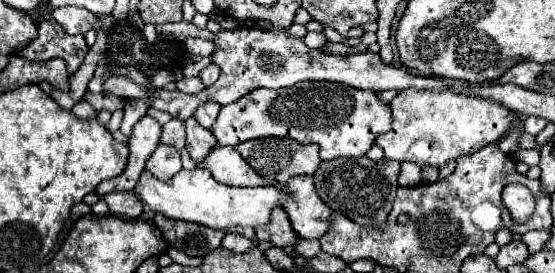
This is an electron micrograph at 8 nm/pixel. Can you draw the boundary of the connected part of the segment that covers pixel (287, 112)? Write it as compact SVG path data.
M297 82L291 88L279 88L279 90L267 90L259 88L253 90L251 94L239 98L233 104L227 104L221 108L219 118L211 132L217 138L219 146L237 146L245 140L253 138L269 138L269 136L279 136L279 138L293 138L299 144L319 144L321 146L321 160L333 160L333 158L359 158L363 156L375 142L375 138L381 132L387 132L391 128L391 110L387 104L381 104L377 98L377 92L371 90L357 90L345 84L335 84L335 82Z

